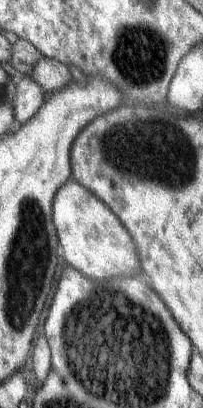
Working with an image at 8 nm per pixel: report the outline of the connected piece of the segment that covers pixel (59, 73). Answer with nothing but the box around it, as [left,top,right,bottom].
[30,56,72,91]

